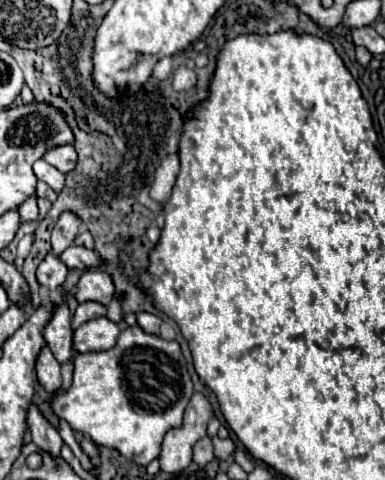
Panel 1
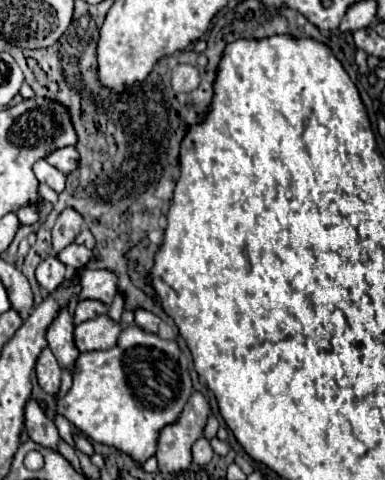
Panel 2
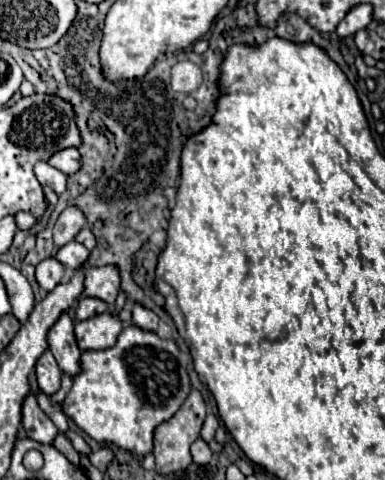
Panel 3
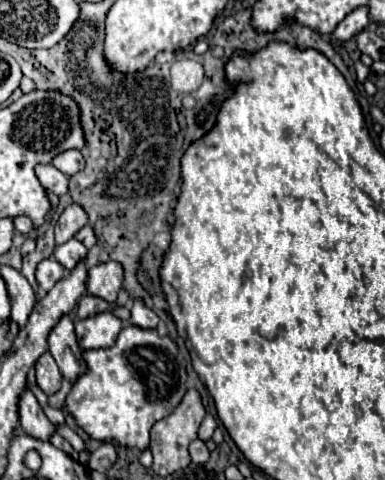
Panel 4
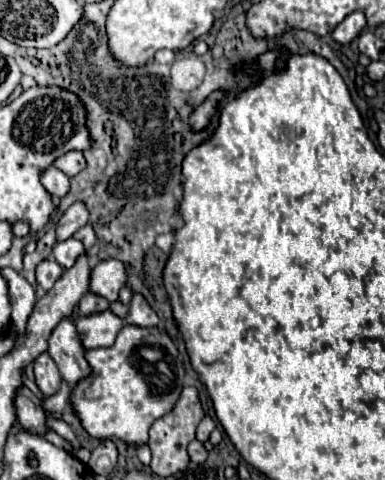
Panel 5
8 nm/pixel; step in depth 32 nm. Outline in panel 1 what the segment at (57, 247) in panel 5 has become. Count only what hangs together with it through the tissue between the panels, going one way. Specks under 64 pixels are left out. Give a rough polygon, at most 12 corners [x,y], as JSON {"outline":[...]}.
{"outline":[[68,246],[60,260],[68,268],[86,270],[100,260],[88,248]]}

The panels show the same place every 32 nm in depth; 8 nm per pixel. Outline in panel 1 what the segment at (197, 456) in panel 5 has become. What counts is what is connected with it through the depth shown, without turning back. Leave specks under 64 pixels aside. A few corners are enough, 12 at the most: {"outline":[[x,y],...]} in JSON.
{"outline":[[208,436],[194,444],[194,462],[208,464],[214,458]]}

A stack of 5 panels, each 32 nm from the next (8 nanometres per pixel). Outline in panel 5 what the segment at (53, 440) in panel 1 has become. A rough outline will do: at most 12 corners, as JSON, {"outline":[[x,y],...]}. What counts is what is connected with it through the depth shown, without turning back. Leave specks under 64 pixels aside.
{"outline":[[26,386],[14,396],[16,418],[24,430],[44,434],[46,414],[40,398]]}

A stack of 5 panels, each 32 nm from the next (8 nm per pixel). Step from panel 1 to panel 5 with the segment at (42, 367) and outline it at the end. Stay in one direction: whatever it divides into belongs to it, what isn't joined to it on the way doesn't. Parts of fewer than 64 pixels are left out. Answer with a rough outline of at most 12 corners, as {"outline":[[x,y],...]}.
{"outline":[[46,352],[34,360],[36,386],[46,398],[62,378]]}

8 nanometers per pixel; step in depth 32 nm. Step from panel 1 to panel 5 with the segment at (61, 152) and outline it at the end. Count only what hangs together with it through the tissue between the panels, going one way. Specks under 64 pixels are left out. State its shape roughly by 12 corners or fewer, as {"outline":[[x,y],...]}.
{"outline":[[82,152],[60,156],[54,166],[66,176],[86,168]]}

